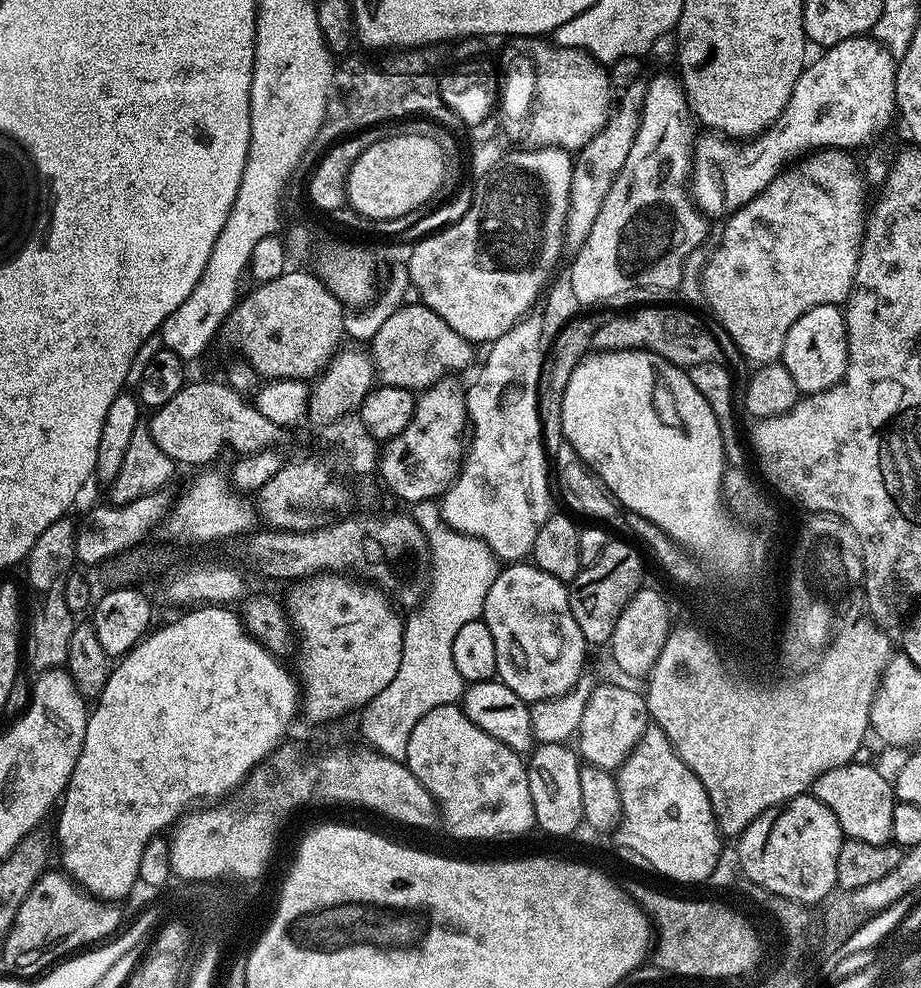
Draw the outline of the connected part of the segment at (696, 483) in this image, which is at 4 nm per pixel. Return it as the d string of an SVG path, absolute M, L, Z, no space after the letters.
M589 351L574 366L560 407L563 439L612 493L617 505L648 519L673 541L693 539L694 530L716 513L719 484L725 479L724 437L706 398L698 394L687 371L658 354Z

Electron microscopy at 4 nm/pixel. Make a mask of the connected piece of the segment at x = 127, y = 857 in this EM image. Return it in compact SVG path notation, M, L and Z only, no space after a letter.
M196 606L193 612L177 618L165 628L157 627L135 644L125 656L115 661L108 681L104 683L98 697L100 705L91 709L86 738L76 759L74 774L64 789L60 821L56 824L56 840L60 843L60 860L63 871L71 876L90 896L105 902L120 902L123 896L132 892L132 887L140 880L142 850L154 836L161 835L169 826L177 823L178 817L189 807L191 800L199 796L218 796L222 792L239 787L249 776L250 771L267 761L268 757L281 745L280 739L288 728L288 723L298 716L298 686L293 675L283 668L281 661L267 652L245 631L241 617L231 612L228 606Z

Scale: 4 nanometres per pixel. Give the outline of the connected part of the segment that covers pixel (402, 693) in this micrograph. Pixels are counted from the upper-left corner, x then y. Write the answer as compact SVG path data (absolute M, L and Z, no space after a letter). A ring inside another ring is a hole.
M417 500L411 505L410 515L413 520L416 521L418 527L426 542L428 543L428 554L430 557L430 571L428 573L428 586L424 593L423 600L416 605L414 611L411 613L412 617L407 617L404 620L404 641L402 642L402 662L398 662L398 674L394 674L394 679L391 680L390 686L386 686L386 690L382 690L382 694L378 694L368 704L365 704L360 716L360 732L365 736L367 743L376 751L381 752L383 756L389 756L392 760L398 760L401 762L406 761L406 746L410 742L410 730L414 730L414 726L418 726L418 722L422 718L426 718L426 714L430 714L430 710L434 710L438 706L446 706L447 704L456 704L464 695L464 689L466 687L466 681L458 674L458 666L454 666L454 654L452 653L452 647L454 646L454 637L458 634L458 630L462 630L462 626L466 626L466 622L474 622L481 619L483 614L483 602L486 598L486 594L490 591L490 586L494 585L494 580L498 578L502 564L497 560L496 556L490 550L490 546L486 546L478 538L473 536L467 536L462 534L458 530L453 528L445 522L440 516L440 505L436 500Z

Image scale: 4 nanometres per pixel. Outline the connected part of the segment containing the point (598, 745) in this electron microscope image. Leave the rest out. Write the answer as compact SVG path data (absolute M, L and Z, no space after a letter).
M600 684L587 693L578 731L579 755L599 768L619 769L649 726L648 701L641 693L624 684Z

